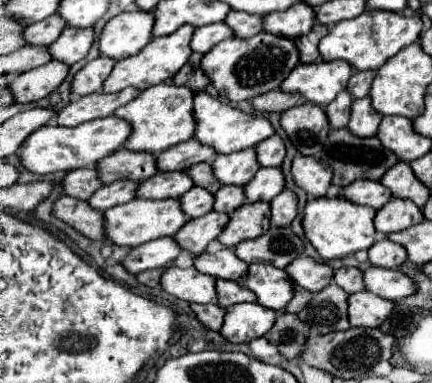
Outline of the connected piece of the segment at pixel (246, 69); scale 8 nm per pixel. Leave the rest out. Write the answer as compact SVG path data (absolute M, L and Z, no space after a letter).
M260 32L252 38L226 38L208 50L200 62L202 72L210 78L210 84L222 98L232 102L252 100L254 96L278 90L282 80L298 64L298 48L290 38Z

